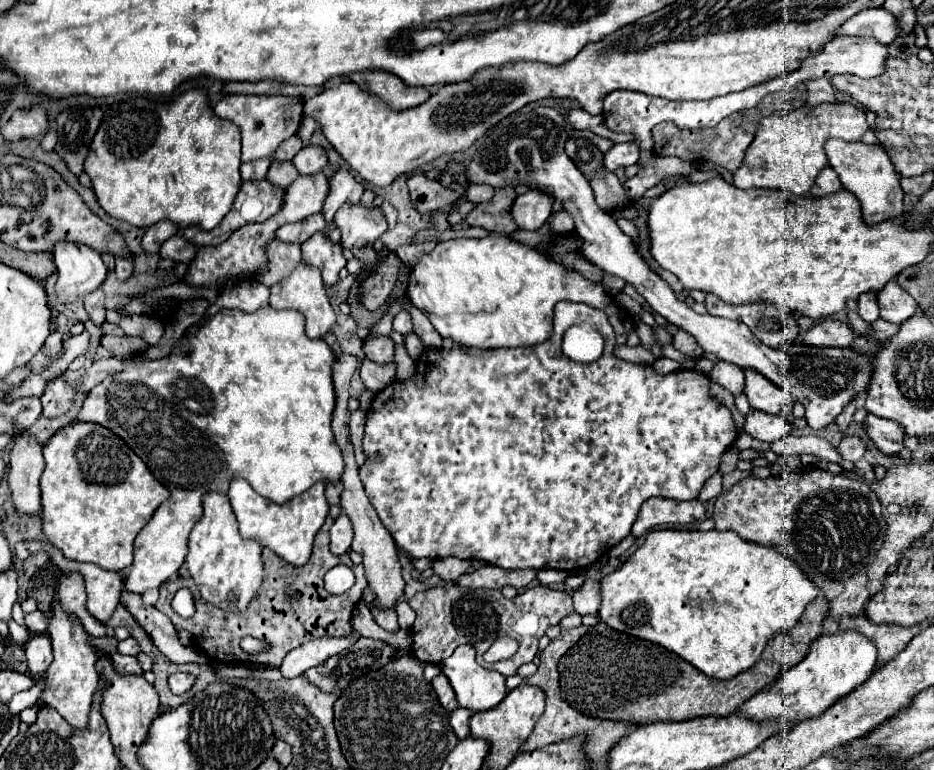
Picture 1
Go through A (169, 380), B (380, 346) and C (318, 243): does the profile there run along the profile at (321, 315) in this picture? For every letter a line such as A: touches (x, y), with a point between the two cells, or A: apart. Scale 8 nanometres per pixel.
A: touches (303, 319)
B: apart
C: touches (317, 269)

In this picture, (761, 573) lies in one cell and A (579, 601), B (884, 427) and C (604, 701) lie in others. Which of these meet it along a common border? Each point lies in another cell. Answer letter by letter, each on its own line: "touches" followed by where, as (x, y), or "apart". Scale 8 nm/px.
A: touches (601, 597)
B: apart
C: touches (680, 656)

